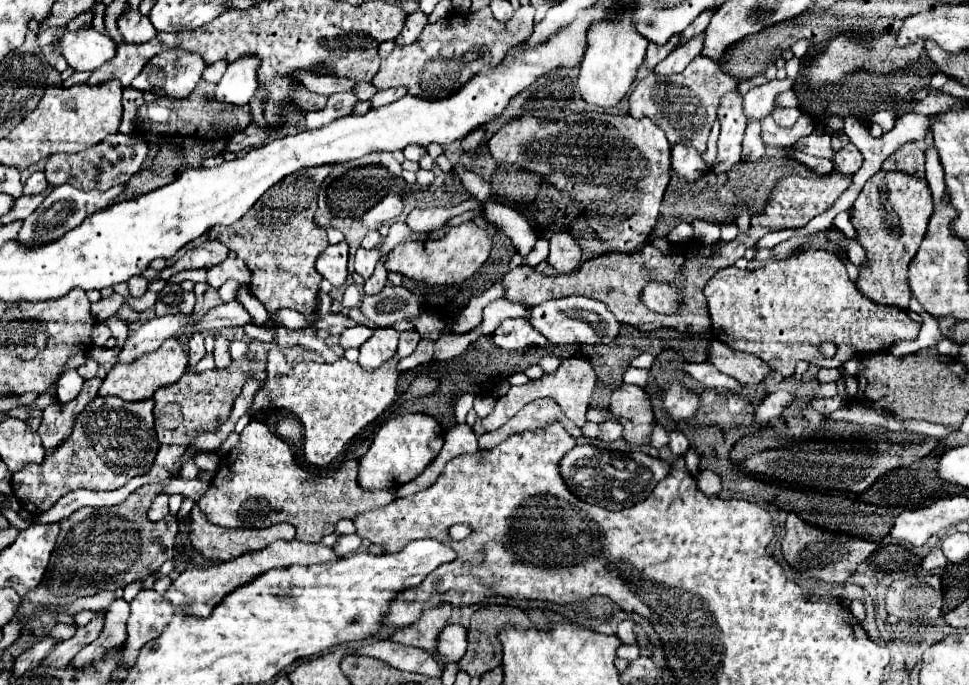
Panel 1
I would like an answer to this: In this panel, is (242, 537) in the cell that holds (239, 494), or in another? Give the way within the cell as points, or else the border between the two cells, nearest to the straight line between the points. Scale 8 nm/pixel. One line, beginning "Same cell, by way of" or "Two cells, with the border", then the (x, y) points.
Two cells, with the border (197, 503), (199, 508), (207, 515), (207, 518), (217, 526), (234, 529), (270, 528), (275, 524), (289, 523), (296, 528), (296, 539)

